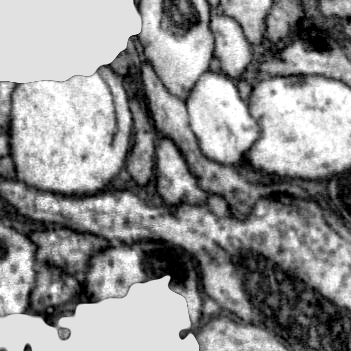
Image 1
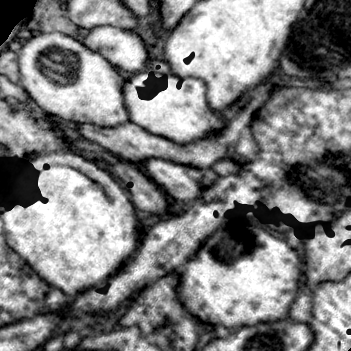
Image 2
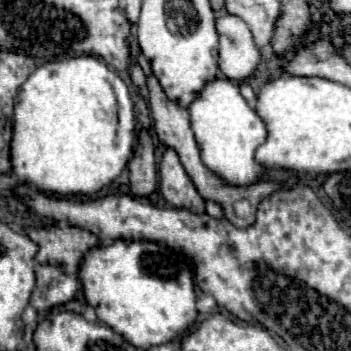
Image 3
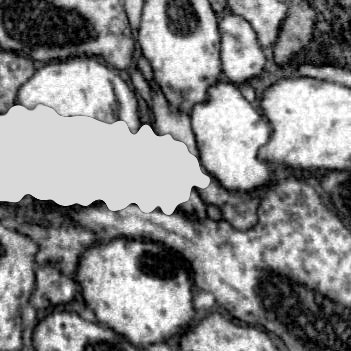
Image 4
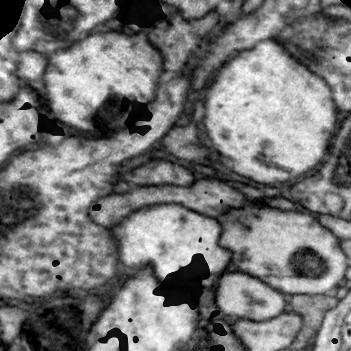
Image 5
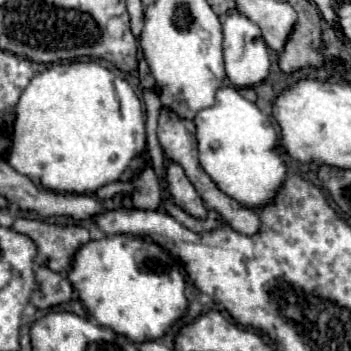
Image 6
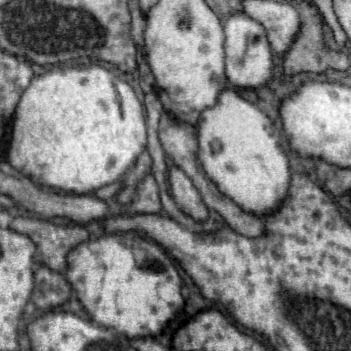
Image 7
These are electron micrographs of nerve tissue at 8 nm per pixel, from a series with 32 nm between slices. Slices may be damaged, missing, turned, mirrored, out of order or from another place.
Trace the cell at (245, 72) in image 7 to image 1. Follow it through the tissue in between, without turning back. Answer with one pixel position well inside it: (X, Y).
(231, 47)

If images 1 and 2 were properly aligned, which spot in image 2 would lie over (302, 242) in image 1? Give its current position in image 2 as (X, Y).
(309, 126)

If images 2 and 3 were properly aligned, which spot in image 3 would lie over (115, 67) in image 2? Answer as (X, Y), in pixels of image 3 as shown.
(216, 58)

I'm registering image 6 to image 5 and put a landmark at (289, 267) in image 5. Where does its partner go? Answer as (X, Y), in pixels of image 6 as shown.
(195, 31)

